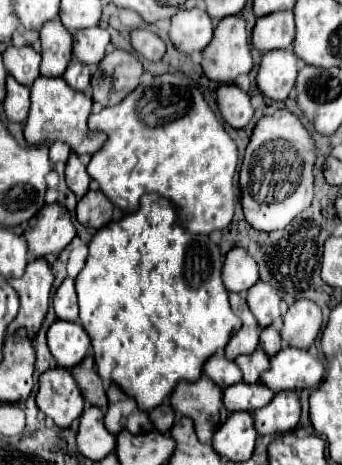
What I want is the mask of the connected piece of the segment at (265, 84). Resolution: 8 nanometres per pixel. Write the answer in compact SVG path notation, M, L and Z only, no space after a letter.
M269 50L261 58L257 74L259 90L271 100L287 100L295 90L299 58L291 50Z

